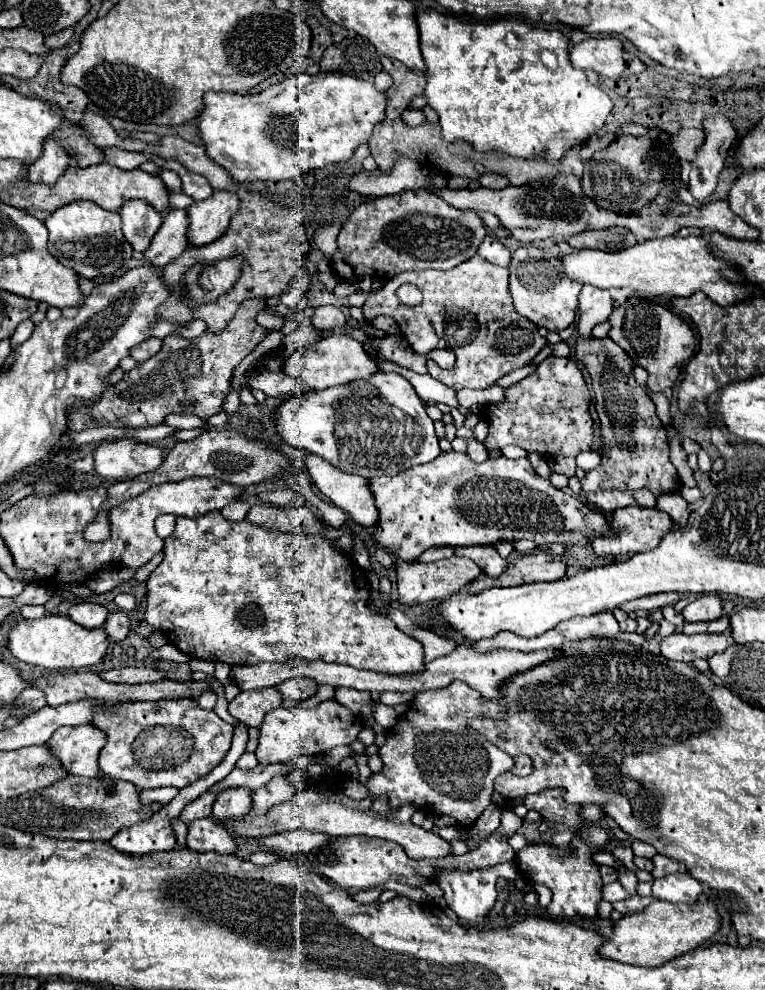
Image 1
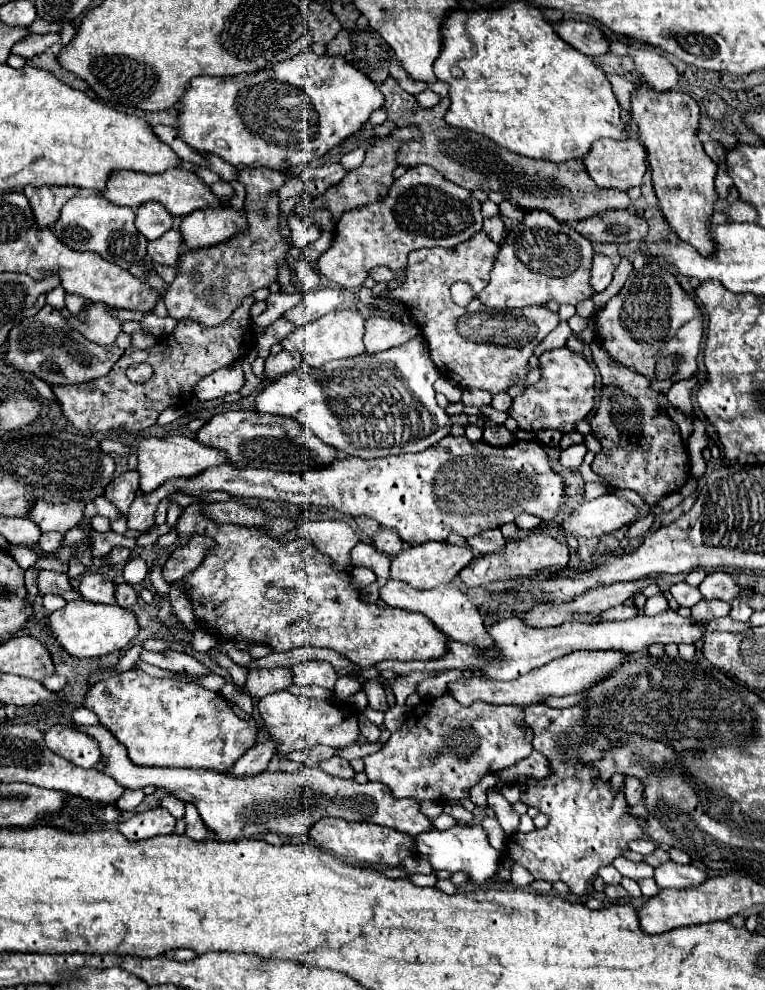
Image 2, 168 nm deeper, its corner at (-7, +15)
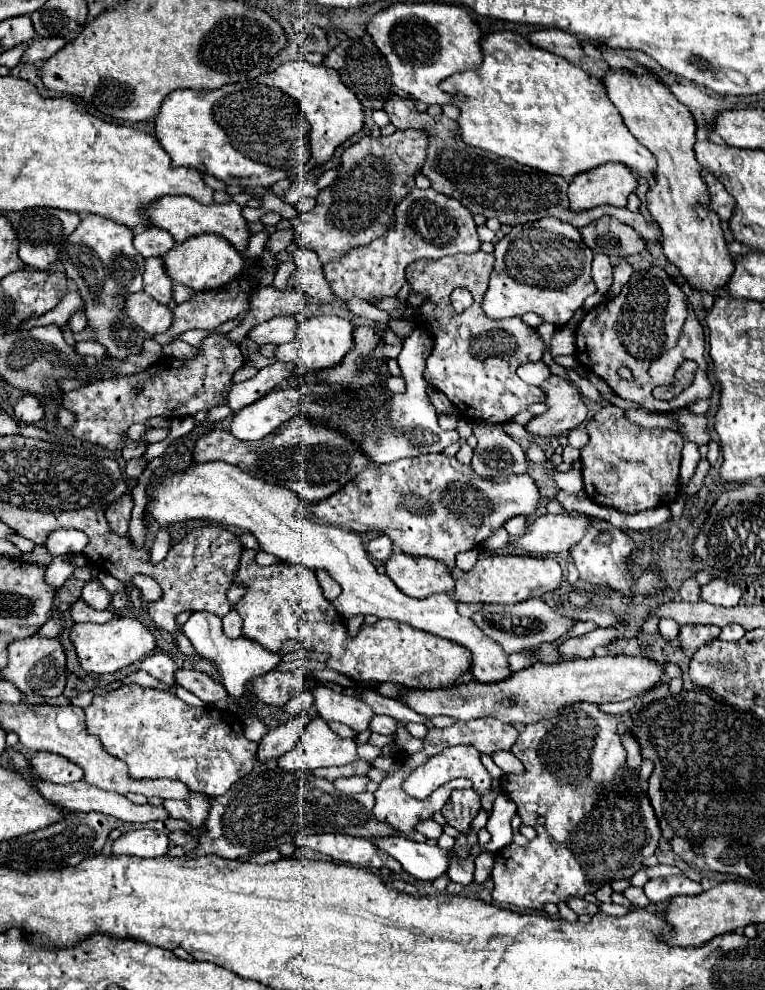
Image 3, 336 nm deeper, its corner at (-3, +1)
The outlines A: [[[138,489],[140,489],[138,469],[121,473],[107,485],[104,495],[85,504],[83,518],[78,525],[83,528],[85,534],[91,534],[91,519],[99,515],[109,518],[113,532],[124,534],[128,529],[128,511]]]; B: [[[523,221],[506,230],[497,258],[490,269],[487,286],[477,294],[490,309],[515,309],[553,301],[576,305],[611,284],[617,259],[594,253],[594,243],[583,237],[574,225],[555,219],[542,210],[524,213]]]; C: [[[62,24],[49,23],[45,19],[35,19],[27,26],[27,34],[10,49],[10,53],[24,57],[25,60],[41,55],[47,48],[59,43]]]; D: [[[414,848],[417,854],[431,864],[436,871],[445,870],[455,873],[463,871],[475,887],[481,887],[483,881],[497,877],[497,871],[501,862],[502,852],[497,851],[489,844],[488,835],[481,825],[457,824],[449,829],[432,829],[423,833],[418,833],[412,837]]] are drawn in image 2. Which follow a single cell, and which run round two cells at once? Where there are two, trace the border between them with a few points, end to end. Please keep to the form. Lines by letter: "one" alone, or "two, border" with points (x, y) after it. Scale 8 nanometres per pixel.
A: two, border (104, 495), (119, 514), (112, 522)
B: two, border (594, 253), (591, 260), (589, 278), (589, 284), (594, 293)
C: two, border (58, 32), (33, 33), (26, 36)
D: one

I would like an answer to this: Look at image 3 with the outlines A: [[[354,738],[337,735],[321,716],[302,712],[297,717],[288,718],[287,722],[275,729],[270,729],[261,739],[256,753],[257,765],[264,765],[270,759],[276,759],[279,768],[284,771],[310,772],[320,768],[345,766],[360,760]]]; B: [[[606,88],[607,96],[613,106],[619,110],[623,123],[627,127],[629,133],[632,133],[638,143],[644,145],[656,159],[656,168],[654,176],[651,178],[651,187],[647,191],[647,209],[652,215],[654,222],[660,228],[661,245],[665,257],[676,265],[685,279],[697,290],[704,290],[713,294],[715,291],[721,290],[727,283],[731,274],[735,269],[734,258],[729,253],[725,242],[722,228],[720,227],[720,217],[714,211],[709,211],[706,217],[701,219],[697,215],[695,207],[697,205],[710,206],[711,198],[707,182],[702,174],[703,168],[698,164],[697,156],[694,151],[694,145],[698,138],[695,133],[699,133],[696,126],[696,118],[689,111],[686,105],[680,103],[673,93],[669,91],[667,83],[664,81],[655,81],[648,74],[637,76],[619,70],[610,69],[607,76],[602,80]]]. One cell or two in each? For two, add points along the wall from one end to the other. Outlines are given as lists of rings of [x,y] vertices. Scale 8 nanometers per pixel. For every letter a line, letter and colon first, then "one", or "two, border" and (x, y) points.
A: two, border (312, 715), (304, 725), (294, 744), (276, 759)
B: one

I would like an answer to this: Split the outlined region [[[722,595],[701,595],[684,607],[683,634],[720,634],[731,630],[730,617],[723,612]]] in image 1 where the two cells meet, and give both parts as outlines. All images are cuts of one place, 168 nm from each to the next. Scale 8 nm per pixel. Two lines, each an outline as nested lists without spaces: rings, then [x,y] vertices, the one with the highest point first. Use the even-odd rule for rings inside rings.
[[[701,595],[693,598],[693,601],[684,607],[682,616],[685,622],[713,622],[723,616],[722,595]]]
[[[723,613],[723,616],[717,621],[713,622],[685,622],[683,624],[683,634],[694,635],[694,634],[720,634],[721,632],[726,632],[731,630],[730,617]]]

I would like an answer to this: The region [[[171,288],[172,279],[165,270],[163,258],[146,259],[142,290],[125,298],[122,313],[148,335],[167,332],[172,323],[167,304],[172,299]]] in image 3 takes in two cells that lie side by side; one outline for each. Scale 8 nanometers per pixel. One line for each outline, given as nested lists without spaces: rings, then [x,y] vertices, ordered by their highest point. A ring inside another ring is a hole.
[[[163,258],[146,259],[142,275],[142,291],[162,305],[168,305],[172,299],[171,288],[172,279],[165,270]]]
[[[142,290],[125,298],[122,313],[128,315],[148,335],[165,333],[172,323],[168,305],[149,298]]]

